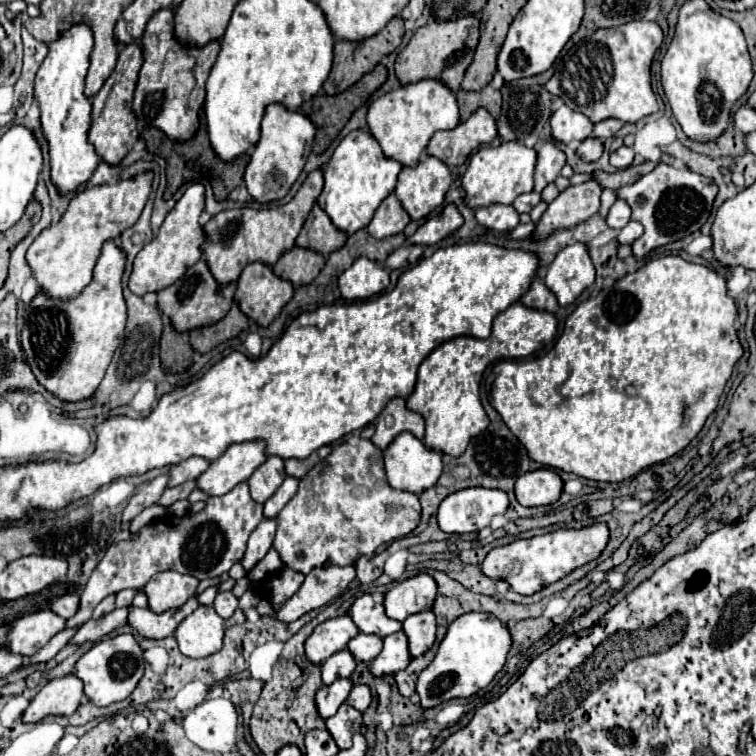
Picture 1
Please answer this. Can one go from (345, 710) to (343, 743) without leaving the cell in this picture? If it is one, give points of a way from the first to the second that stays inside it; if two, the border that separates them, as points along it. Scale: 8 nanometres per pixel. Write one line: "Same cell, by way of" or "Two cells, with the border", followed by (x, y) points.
Same cell, by way of (339, 726)

